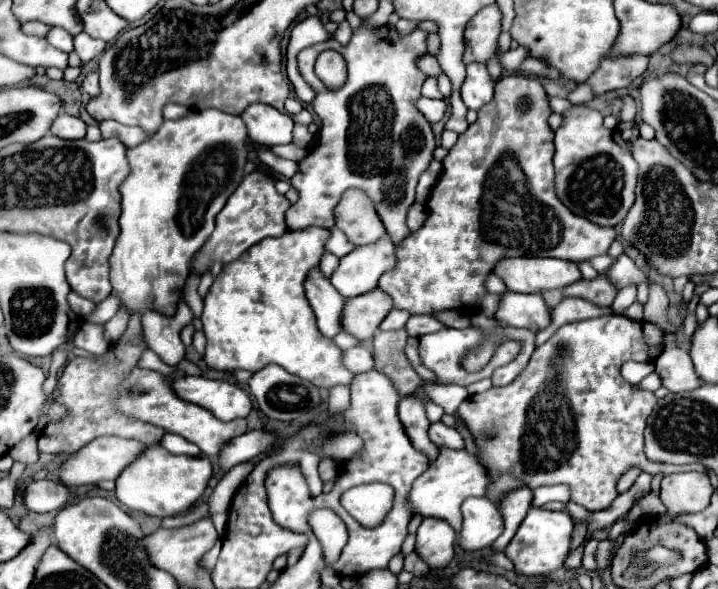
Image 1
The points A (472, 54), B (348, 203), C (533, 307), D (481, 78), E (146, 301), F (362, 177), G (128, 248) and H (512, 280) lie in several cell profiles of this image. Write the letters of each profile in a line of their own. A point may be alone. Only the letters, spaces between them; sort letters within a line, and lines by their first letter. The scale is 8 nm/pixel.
A
B
C
D
E G
F
H

